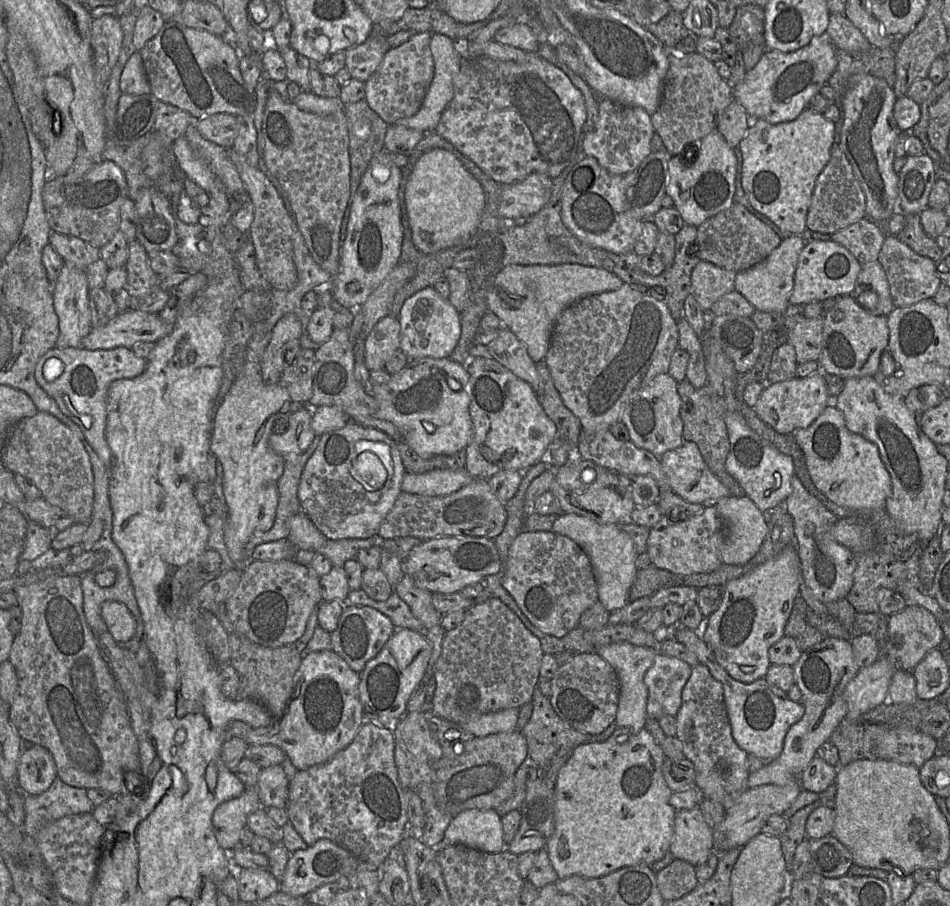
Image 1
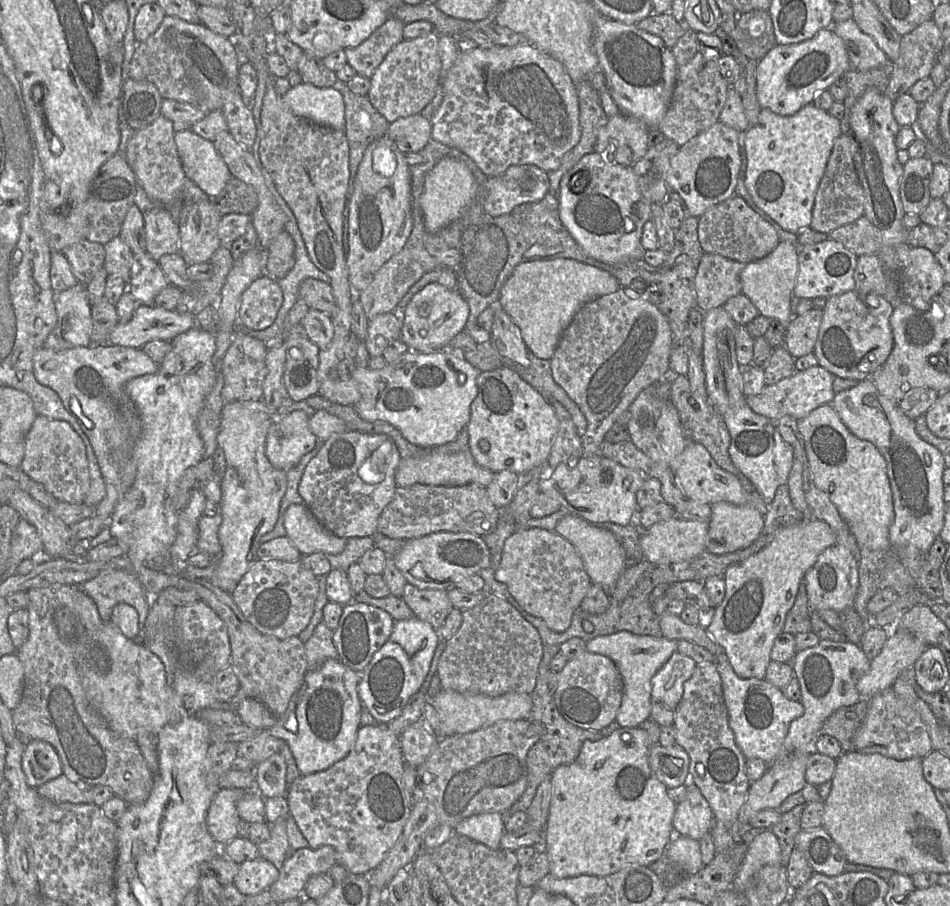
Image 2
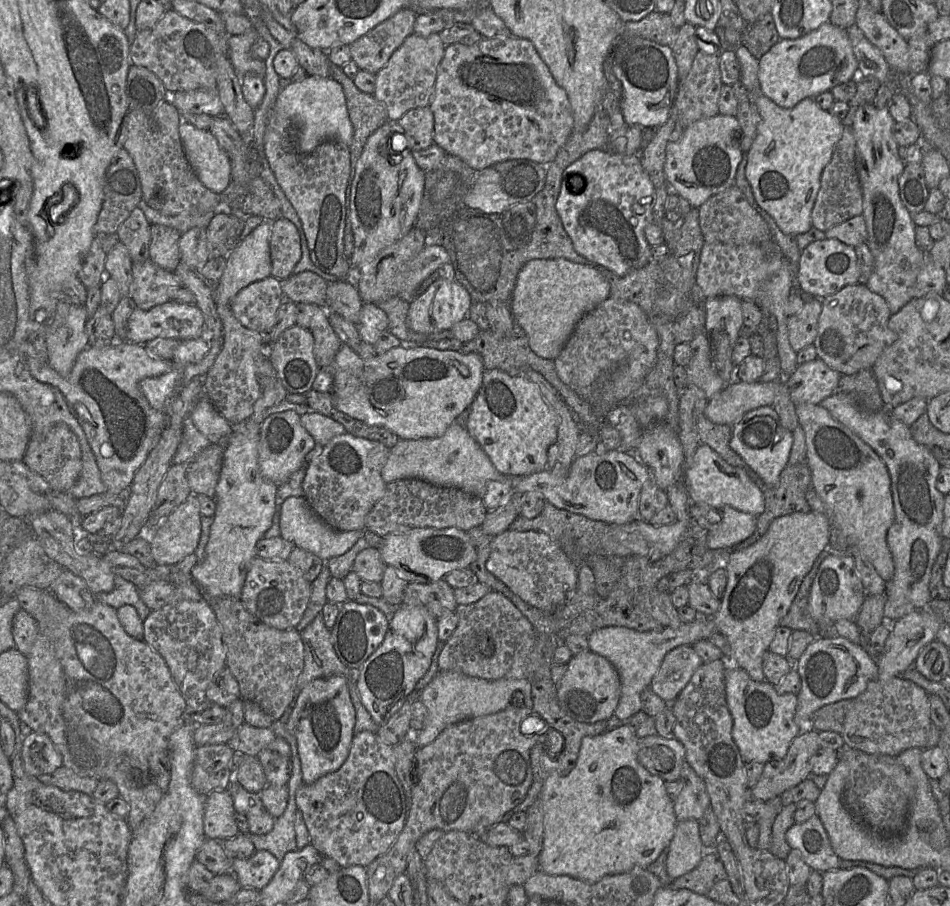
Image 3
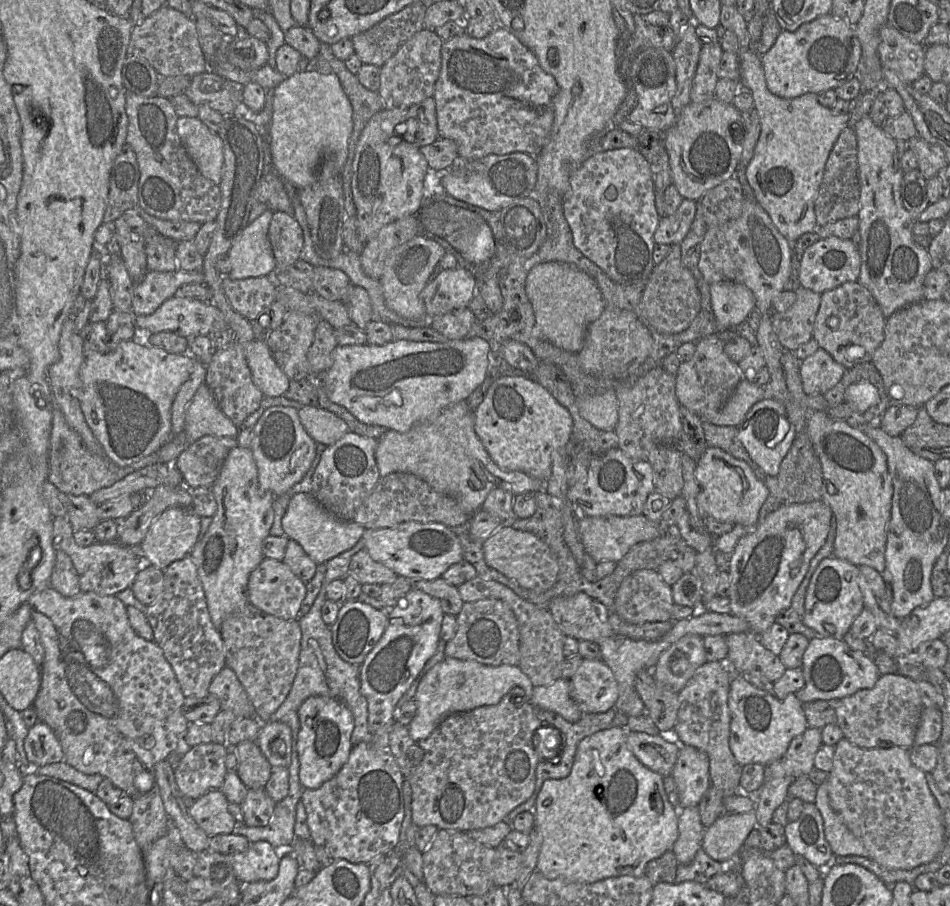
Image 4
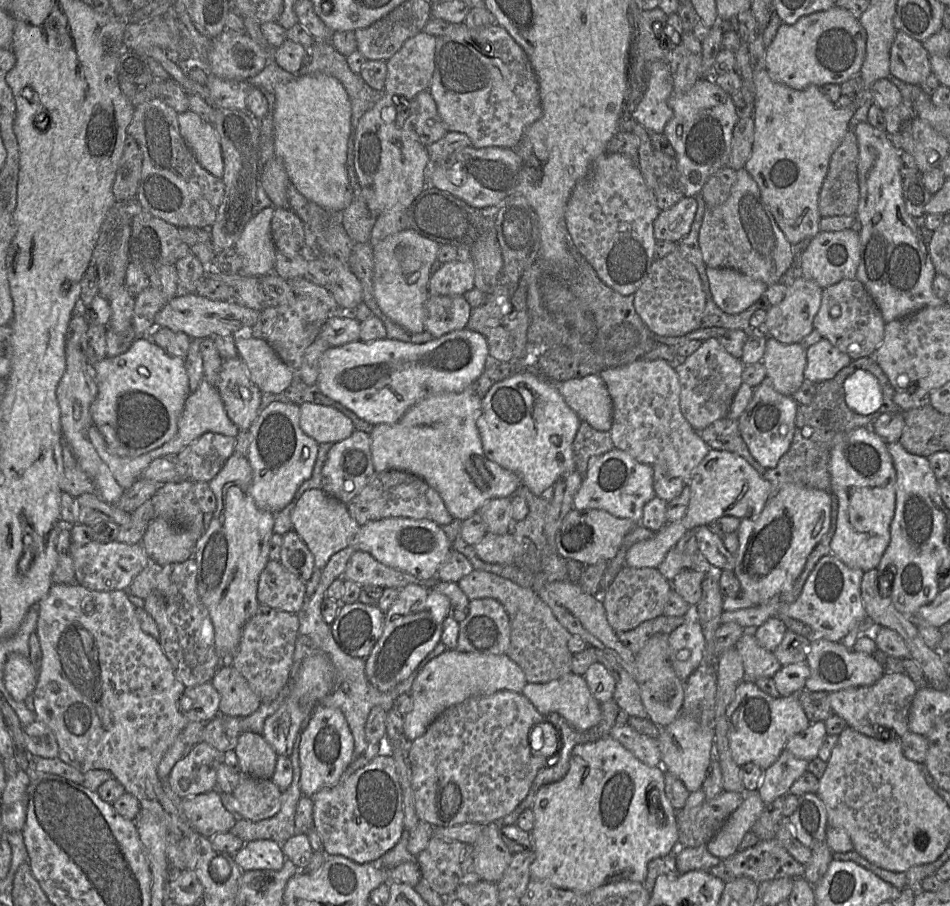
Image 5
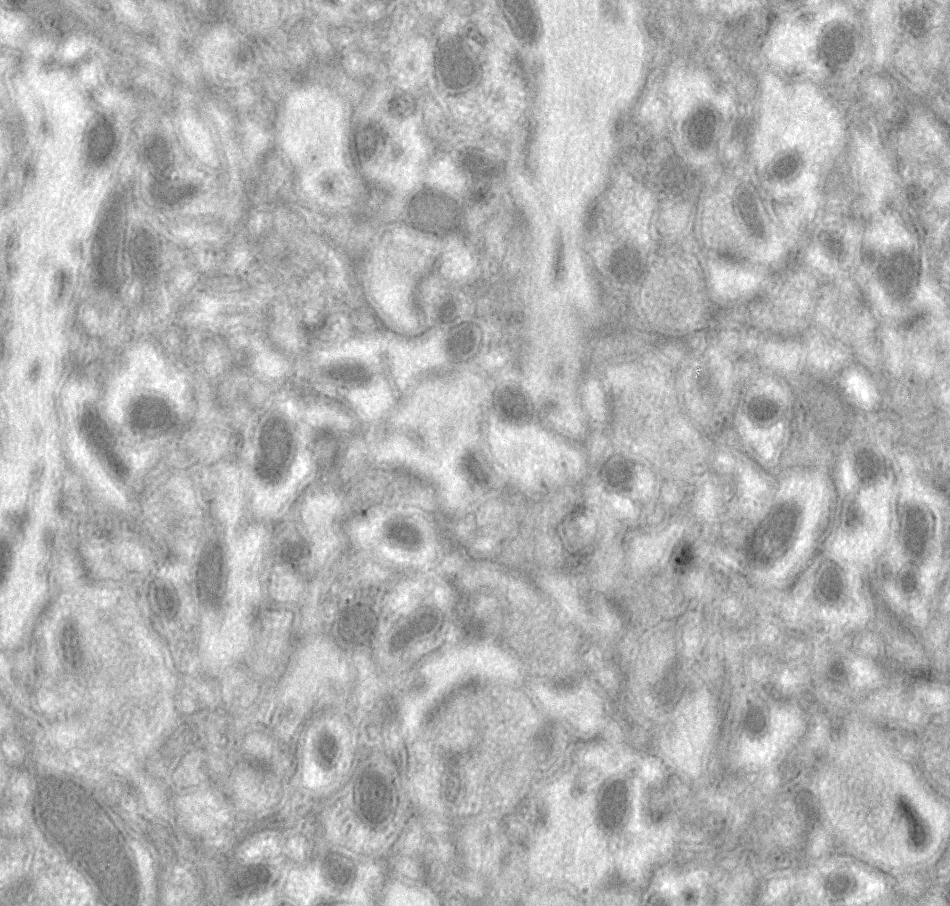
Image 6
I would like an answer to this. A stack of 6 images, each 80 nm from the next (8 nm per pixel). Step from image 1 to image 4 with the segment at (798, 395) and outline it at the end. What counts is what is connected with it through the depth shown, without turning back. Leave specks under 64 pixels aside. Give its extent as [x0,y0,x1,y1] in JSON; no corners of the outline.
[707,347,845,427]

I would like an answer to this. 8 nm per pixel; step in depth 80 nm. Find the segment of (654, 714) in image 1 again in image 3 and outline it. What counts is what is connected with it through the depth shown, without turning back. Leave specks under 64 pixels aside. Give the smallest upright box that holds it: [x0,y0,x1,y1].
[650,645,702,704]

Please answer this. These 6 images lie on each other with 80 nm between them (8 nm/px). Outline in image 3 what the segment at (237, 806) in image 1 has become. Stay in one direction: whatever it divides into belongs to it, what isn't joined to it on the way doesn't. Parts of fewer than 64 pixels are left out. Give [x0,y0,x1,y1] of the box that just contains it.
[203,789,239,841]

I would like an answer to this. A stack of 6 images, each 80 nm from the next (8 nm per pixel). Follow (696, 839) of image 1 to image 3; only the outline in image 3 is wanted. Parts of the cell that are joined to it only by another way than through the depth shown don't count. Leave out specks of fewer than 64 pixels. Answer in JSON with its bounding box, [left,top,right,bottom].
[674,764,710,820]

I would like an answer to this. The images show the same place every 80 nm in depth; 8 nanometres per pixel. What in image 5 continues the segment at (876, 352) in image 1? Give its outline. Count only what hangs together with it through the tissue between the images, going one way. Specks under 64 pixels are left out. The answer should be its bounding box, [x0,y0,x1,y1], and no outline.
[813,279,886,360]

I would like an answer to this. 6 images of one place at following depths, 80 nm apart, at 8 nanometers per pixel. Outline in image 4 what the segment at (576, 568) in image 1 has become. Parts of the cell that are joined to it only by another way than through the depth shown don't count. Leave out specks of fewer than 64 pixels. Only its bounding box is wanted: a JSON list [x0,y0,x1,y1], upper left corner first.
[483,526,559,589]

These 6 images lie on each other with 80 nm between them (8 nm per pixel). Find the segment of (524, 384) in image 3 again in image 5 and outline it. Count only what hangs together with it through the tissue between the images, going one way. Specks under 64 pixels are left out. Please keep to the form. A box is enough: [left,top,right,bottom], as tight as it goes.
[477,371,580,497]

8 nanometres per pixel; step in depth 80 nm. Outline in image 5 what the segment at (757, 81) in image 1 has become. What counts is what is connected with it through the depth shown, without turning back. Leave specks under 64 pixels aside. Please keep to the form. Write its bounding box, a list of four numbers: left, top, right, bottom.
[765,5,866,90]

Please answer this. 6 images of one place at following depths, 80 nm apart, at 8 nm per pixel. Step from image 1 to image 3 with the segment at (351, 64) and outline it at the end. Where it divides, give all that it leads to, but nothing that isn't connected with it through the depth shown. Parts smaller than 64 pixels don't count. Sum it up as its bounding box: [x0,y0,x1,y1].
[350,9,417,74]

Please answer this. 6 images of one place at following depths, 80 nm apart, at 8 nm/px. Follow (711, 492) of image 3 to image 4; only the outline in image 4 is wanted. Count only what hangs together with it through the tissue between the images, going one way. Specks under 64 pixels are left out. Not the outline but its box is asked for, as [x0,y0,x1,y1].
[694,447,769,528]

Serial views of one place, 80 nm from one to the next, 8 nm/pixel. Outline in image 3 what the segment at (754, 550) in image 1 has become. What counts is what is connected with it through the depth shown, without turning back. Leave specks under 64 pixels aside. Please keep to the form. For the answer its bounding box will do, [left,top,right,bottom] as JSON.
[705,507,756,550]

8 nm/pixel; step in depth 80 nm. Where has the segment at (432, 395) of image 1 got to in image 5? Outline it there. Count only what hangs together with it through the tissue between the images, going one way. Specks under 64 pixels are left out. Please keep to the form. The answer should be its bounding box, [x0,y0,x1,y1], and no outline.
[315,328,489,425]

